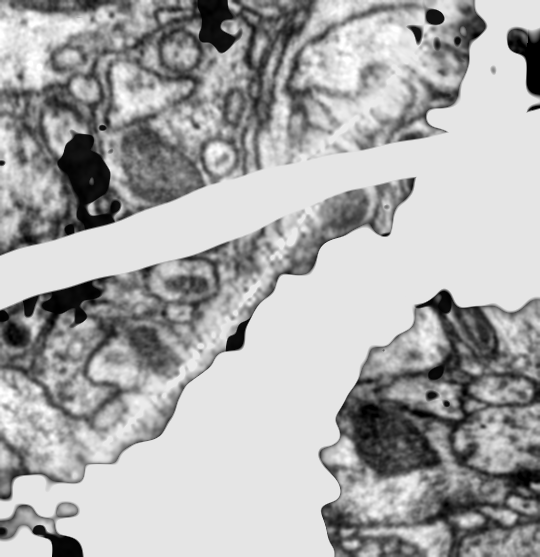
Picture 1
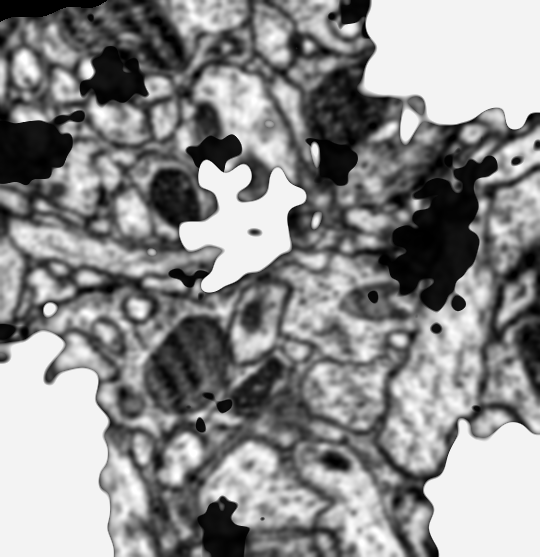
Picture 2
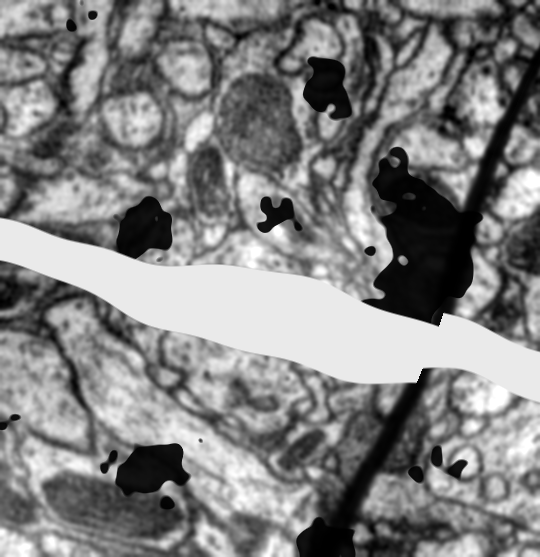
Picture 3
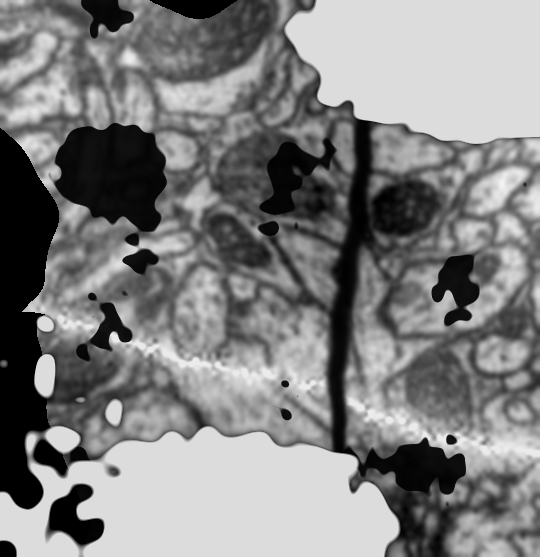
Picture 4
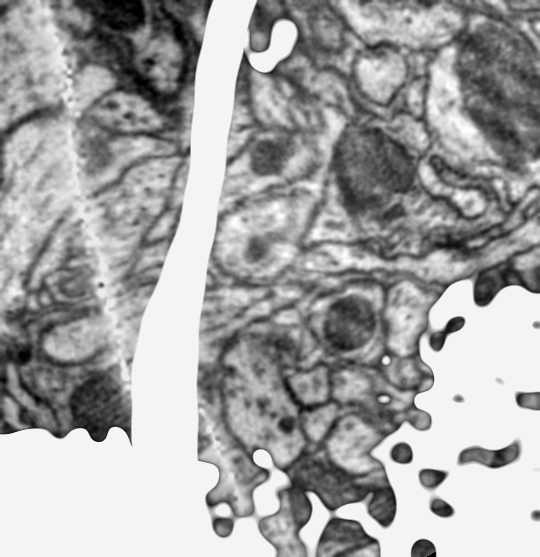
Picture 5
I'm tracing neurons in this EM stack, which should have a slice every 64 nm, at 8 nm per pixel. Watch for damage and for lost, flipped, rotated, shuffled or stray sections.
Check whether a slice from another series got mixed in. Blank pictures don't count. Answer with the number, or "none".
none

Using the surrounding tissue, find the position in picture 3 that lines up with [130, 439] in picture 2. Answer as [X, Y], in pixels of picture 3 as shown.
[233, 31]

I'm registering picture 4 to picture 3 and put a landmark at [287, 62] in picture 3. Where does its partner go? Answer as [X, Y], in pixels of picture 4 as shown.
[275, 110]

